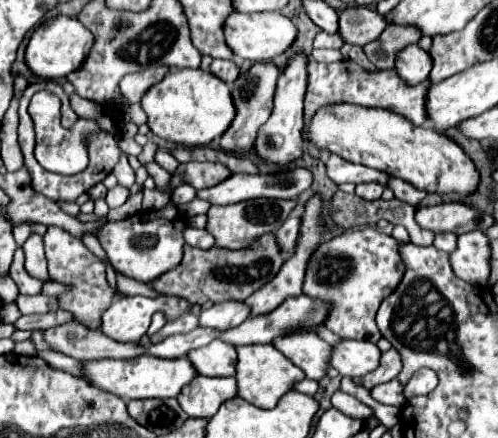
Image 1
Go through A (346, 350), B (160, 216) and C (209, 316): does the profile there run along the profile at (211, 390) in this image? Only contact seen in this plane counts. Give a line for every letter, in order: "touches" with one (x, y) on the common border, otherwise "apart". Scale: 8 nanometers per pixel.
A: apart
B: apart
C: apart

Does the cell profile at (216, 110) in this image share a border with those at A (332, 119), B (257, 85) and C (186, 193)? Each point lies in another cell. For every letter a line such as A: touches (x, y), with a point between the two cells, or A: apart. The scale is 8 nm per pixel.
A: apart
B: touches (234, 110)
C: apart

